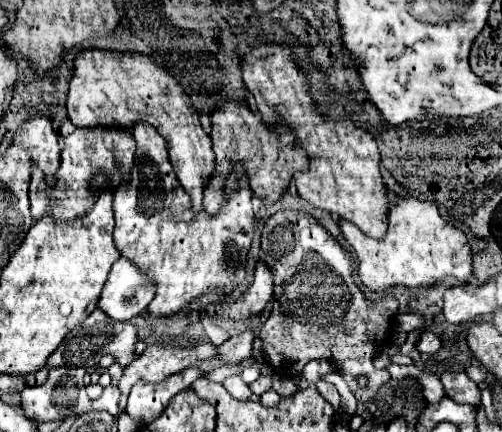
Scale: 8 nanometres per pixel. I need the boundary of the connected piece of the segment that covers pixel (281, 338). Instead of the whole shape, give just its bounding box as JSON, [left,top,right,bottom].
[260,211,398,403]

